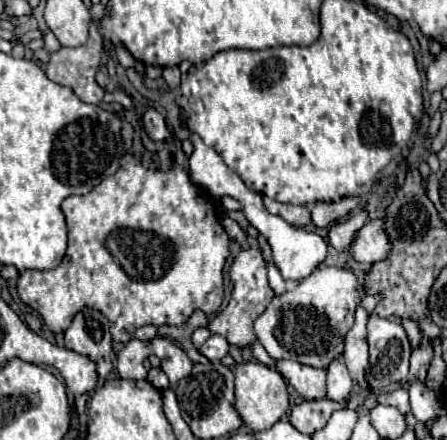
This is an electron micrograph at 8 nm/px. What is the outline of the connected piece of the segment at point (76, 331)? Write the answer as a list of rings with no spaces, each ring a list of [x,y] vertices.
[[[90,307],[78,311],[64,333],[66,349],[86,355],[98,363],[98,375],[106,379],[114,370],[114,351],[108,319]]]

